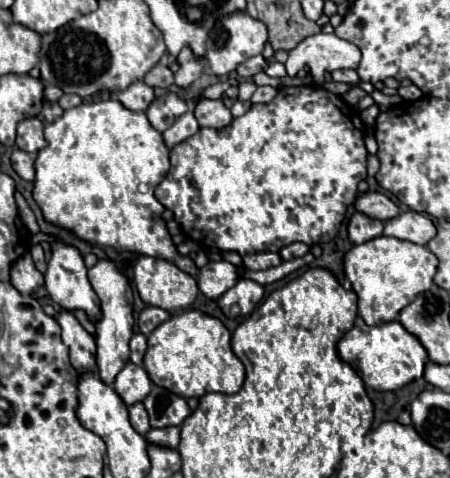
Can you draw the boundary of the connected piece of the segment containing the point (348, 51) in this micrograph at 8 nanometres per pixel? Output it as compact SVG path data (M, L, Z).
M313 34L303 38L293 50L289 50L289 58L285 62L287 74L297 76L299 70L309 66L309 72L315 80L315 85L325 83L325 73L339 68L357 70L361 62L361 52L351 42L337 38L335 34Z

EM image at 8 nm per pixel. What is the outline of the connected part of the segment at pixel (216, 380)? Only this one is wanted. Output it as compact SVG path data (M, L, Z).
M199 310L173 314L149 334L147 344L143 368L151 382L181 398L201 398L209 392L235 394L245 382L245 368L231 350L229 330L217 318Z

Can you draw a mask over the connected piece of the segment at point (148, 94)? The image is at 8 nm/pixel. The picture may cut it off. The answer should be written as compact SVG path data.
M143 80L139 82L133 82L131 86L127 86L125 90L119 92L117 100L127 108L127 110L133 110L133 112L145 112L149 108L149 104L153 102L155 94L153 94L153 88L147 86Z

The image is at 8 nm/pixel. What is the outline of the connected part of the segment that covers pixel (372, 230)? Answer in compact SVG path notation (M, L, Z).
M355 212L351 216L351 220L349 220L349 228L347 230L349 230L351 242L363 244L367 240L373 240L373 238L381 236L383 224L379 220L375 220L375 218L369 218L369 216L361 214L361 212Z

